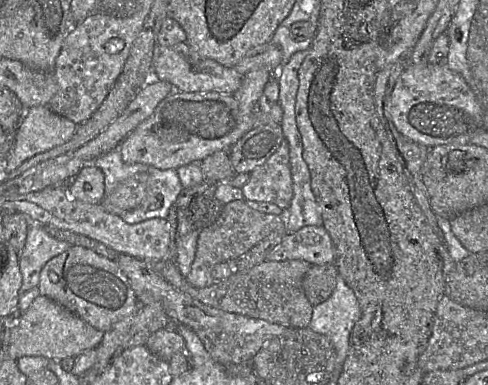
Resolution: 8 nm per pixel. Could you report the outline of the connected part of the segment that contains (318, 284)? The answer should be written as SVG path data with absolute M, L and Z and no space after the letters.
M335 263L311 265L303 277L305 295L313 306L327 300L336 287L339 272Z

